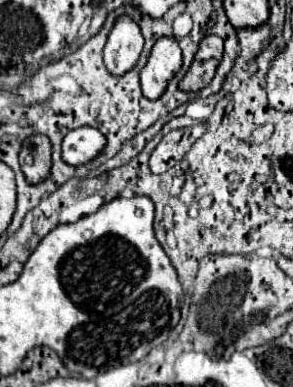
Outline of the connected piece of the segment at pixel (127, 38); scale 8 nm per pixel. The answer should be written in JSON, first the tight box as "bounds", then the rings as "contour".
{"bounds":[104,16,144,76],"contour":[[[120,16],[114,24],[114,28],[110,30],[106,48],[104,48],[104,64],[108,68],[110,74],[120,76],[124,72],[128,72],[144,46],[144,36],[138,28],[138,24],[134,24],[134,20],[130,16]]]}

